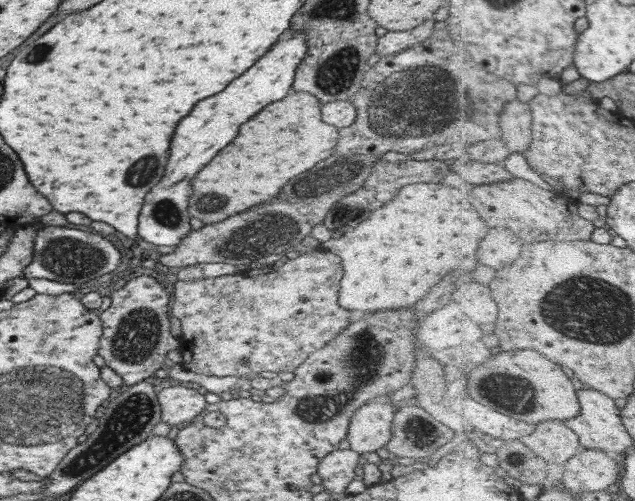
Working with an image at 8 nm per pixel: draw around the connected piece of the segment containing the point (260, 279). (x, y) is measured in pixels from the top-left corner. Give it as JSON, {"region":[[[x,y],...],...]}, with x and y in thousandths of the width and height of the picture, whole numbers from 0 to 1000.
{"region":[[[487,499],[487,505],[472,503],[460,517],[452,517],[443,531],[431,529],[413,533],[370,545],[369,549],[348,549],[342,553],[313,557],[307,561],[277,561],[272,579],[272,607],[269,631],[282,639],[287,667],[282,675],[282,701],[287,715],[287,731],[294,741],[307,747],[353,752],[361,750],[364,756],[386,750],[394,745],[409,745],[422,741],[430,745],[461,747],[472,727],[501,695],[506,695],[513,683],[524,679],[550,645],[553,623],[537,613],[532,603],[532,563],[540,547],[537,519],[521,501],[502,503]]]}

